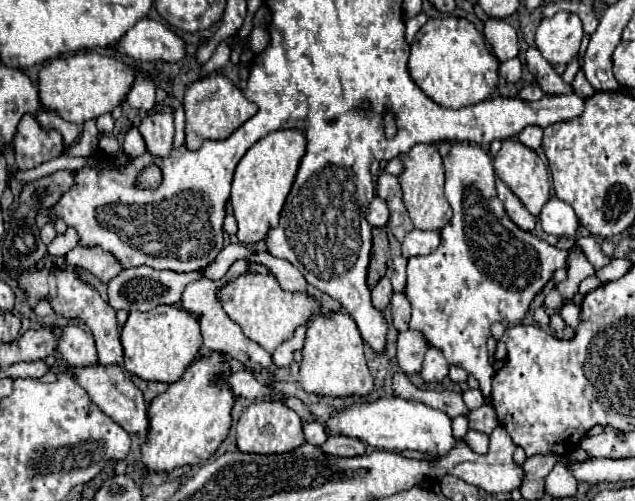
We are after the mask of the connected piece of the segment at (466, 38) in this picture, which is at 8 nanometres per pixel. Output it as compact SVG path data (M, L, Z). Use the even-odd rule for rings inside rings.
M428 19L410 45L410 77L432 101L450 109L460 109L488 99L498 85L498 65L498 57L490 51L484 37L468 19Z

